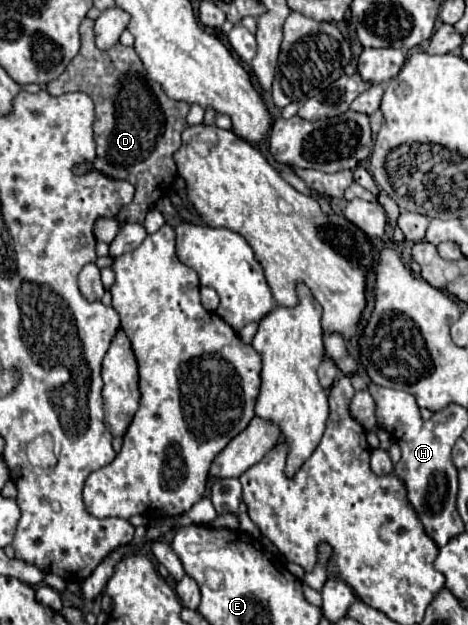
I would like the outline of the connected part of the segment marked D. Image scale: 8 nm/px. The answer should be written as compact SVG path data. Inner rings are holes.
M93 21L81 23L81 49L79 55L67 65L63 75L47 85L49 95L63 95L69 91L83 91L95 103L95 143L97 159L89 165L75 167L75 173L97 169L105 175L125 179L135 187L135 197L125 205L117 219L123 223L143 223L149 205L167 195L177 171L173 153L181 147L181 133L187 127L189 105L165 97L163 89L147 79L147 71L133 47L115 43L107 51L95 47ZM167 115L167 125L165 125Z

